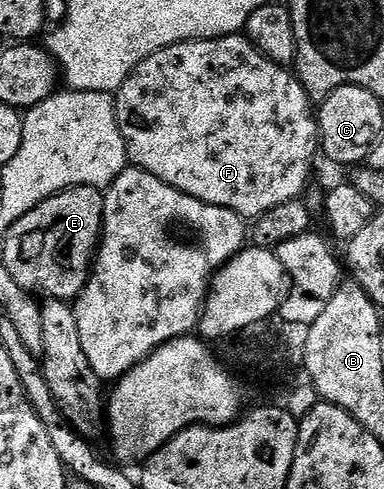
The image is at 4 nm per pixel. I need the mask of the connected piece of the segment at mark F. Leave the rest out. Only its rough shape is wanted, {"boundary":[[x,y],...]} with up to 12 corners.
{"boundary":[[247,36],[116,90],[129,162],[255,219],[305,196],[318,117]]}

